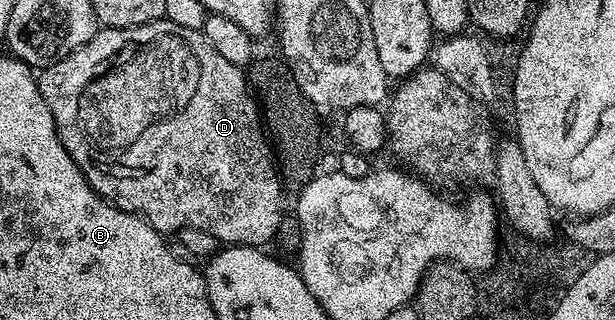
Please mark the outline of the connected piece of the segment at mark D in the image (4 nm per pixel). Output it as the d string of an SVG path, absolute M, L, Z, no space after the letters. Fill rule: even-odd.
M165 18L131 28L99 27L95 36L88 42L84 42L84 46L60 58L60 62L41 69L36 79L44 102L48 102L48 110L52 110L58 137L66 145L66 151L78 164L80 171L86 175L86 180L92 186L92 190L96 190L110 204L114 204L125 212L141 216L155 230L163 234L177 234L183 228L208 230L208 234L212 234L226 246L247 248L266 246L266 243L277 234L278 227L282 224L282 187L284 184L280 179L279 169L276 167L276 157L261 136L259 124L255 120L254 108L247 99L247 73L241 68L232 66L228 58L216 54L212 42L208 42L208 38L201 31L176 26L176 22L168 22Z

